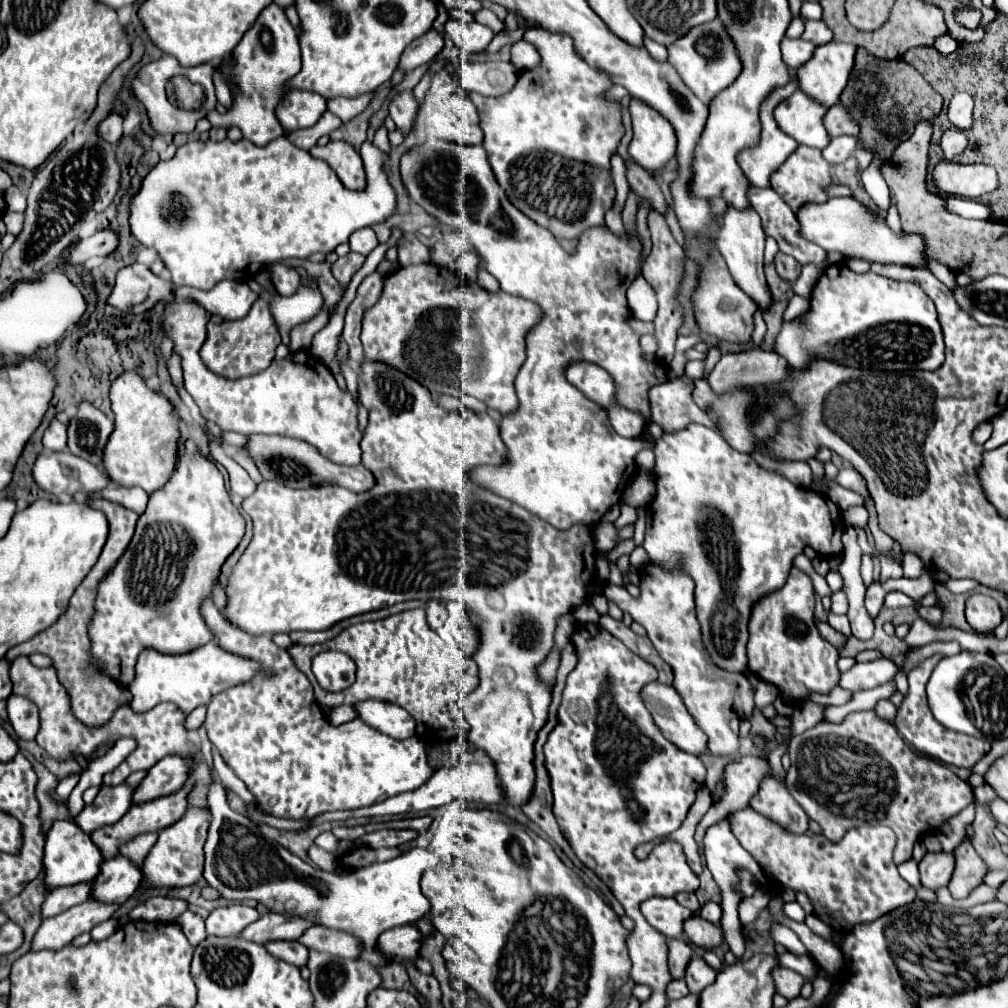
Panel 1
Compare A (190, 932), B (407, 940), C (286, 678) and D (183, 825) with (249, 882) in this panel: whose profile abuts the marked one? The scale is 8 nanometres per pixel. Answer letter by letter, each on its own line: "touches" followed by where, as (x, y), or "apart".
A: apart
B: touches (392, 928)
C: touches (208, 736)
D: touches (205, 842)

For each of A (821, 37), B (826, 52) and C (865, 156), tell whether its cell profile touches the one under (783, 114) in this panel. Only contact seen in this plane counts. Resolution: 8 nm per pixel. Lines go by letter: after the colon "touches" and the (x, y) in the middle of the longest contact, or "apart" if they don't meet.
A: apart
B: touches (813, 97)
C: apart

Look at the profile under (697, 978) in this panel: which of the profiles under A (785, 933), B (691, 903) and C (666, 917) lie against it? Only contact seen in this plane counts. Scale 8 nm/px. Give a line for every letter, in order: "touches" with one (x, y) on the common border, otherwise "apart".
A: apart
B: apart
C: apart

